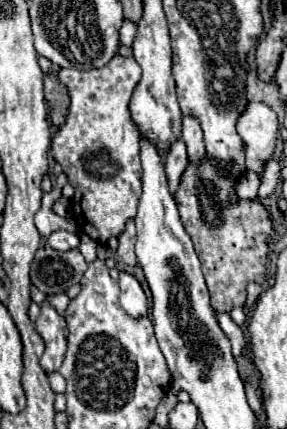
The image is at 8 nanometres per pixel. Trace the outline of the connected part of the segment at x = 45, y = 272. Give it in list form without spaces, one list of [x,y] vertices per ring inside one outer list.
[[[42,245],[34,255],[30,277],[34,287],[38,287],[42,293],[56,295],[80,283],[86,267],[88,265],[78,249],[60,253],[48,245]]]

